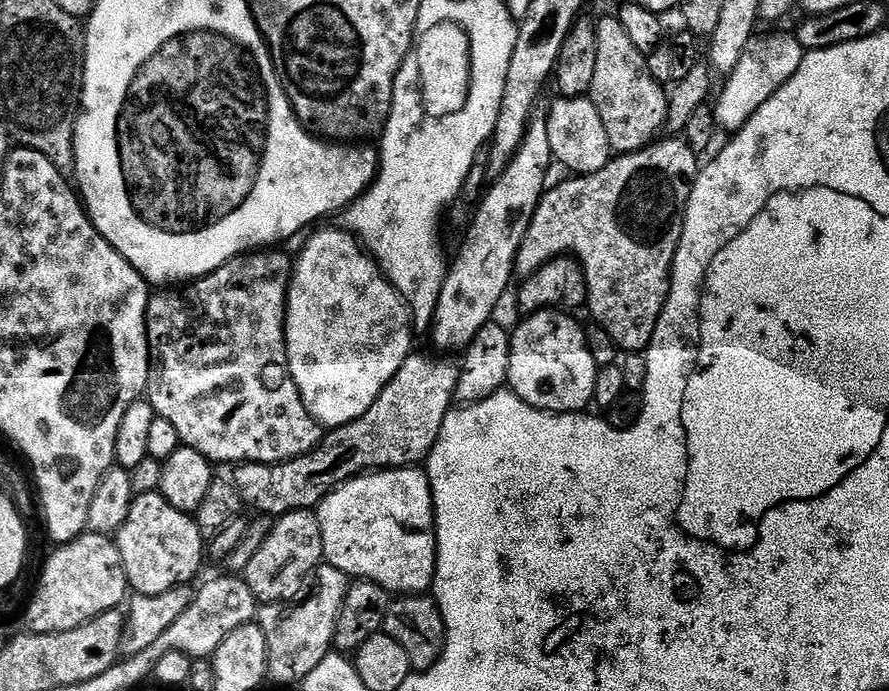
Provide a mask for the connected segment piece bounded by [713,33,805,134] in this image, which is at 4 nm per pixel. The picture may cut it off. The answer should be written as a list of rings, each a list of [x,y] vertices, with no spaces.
[[[774,34],[757,37],[747,45],[735,68],[725,79],[724,90],[715,103],[715,120],[721,131],[735,134],[788,81],[804,61],[805,49],[795,35]]]

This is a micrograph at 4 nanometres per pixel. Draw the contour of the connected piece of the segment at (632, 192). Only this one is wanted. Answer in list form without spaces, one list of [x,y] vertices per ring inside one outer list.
[[[684,138],[657,139],[647,148],[626,152],[608,161],[602,170],[576,174],[557,188],[549,187],[540,200],[524,245],[516,256],[516,272],[527,278],[558,256],[571,254],[584,267],[588,280],[587,307],[592,307],[592,320],[606,332],[625,353],[643,353],[652,343],[658,318],[668,301],[672,285],[672,264],[684,233],[684,215],[692,188],[702,167],[698,154]]]

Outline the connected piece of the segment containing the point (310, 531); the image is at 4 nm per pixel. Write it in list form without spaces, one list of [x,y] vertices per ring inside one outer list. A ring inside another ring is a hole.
[[[315,511],[286,512],[275,521],[272,532],[266,542],[262,542],[258,554],[250,558],[242,578],[246,586],[250,586],[250,594],[254,594],[260,604],[286,604],[289,600],[297,599],[305,591],[309,583],[308,575],[311,572],[313,575],[323,560],[322,526]]]

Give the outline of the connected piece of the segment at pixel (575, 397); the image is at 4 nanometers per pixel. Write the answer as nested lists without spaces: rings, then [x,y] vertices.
[[[564,310],[533,312],[511,329],[512,353],[507,387],[530,406],[543,412],[583,413],[596,394],[598,367],[589,344],[588,333]]]

